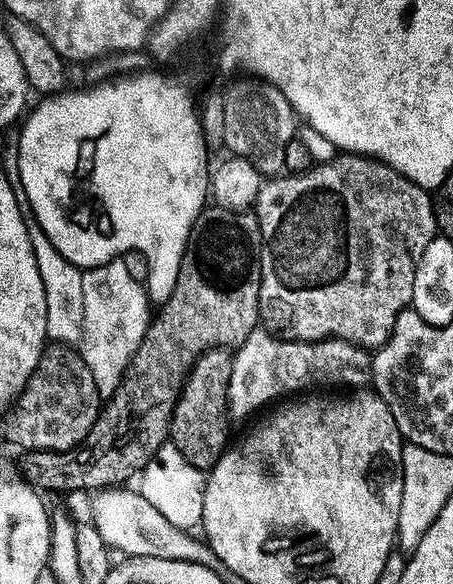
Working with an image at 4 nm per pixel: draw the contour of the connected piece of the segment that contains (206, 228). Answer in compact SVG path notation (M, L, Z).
M214 206L204 207L199 213L199 217L195 219L195 225L191 228L191 233L187 239L187 248L183 252L181 258L181 270L177 274L177 286L173 286L173 294L169 294L169 298L158 309L159 313L154 313L153 319L148 323L147 333L141 342L141 346L133 354L133 358L129 362L129 366L125 370L123 380L117 386L117 390L106 401L105 410L100 411L99 416L95 420L94 426L91 428L90 434L85 441L85 449L87 448L87 456L79 456L76 460L65 452L53 451L33 451L24 453L19 472L22 479L28 484L40 491L51 490L53 492L73 492L75 490L99 490L104 486L119 486L131 475L142 472L143 468L153 458L156 450L169 440L171 431L171 415L175 409L175 399L179 396L179 391L183 388L183 381L186 380L188 374L191 373L191 367L195 365L195 360L203 352L209 351L211 348L226 348L234 350L240 348L245 342L245 338L249 338L249 334L256 331L259 319L259 283L261 282L261 274L259 273L259 227L257 226L257 218L254 211L234 212L233 210L225 210L224 208L216 208Z

